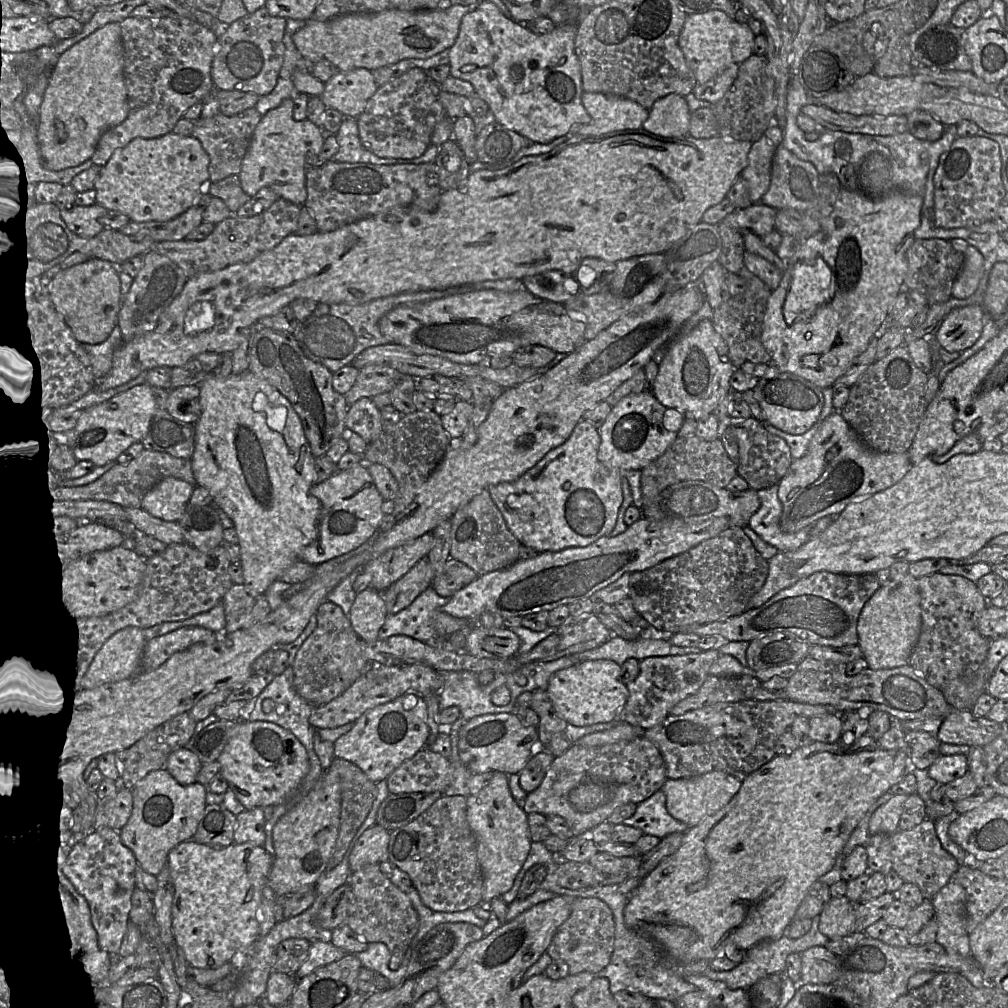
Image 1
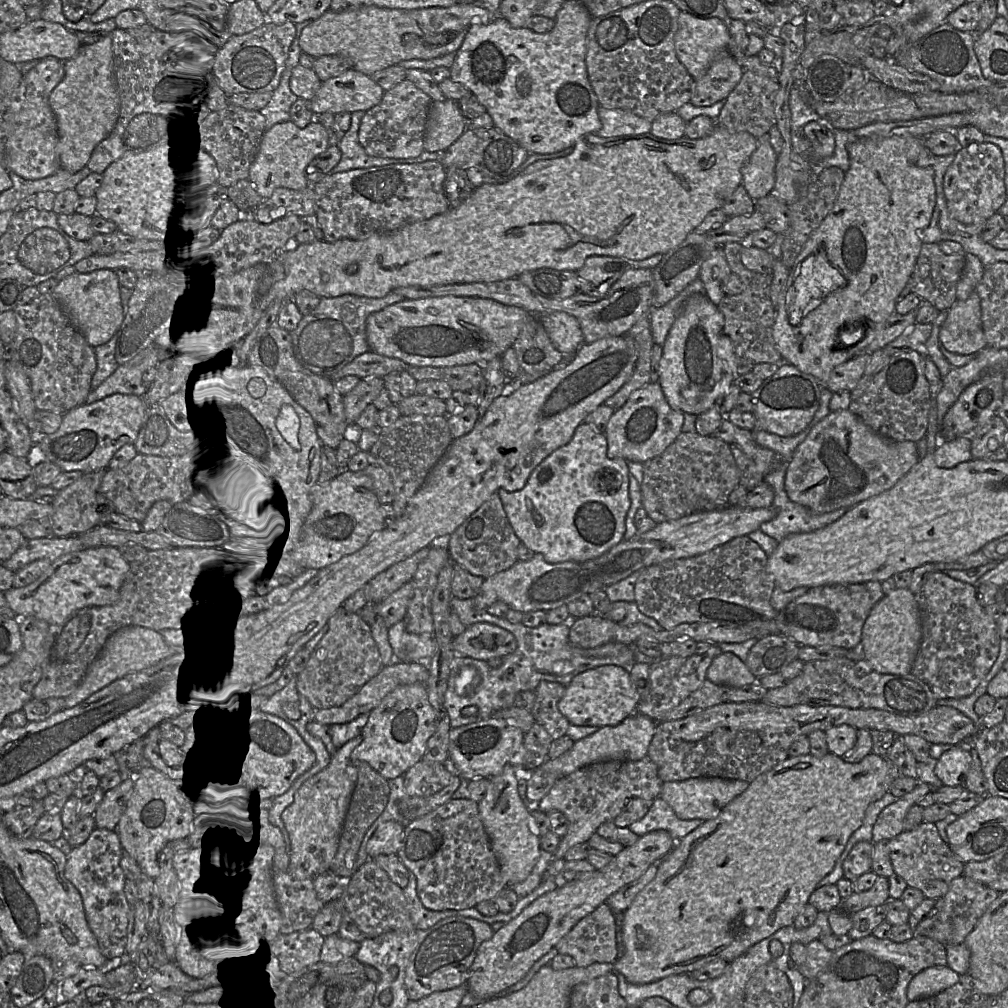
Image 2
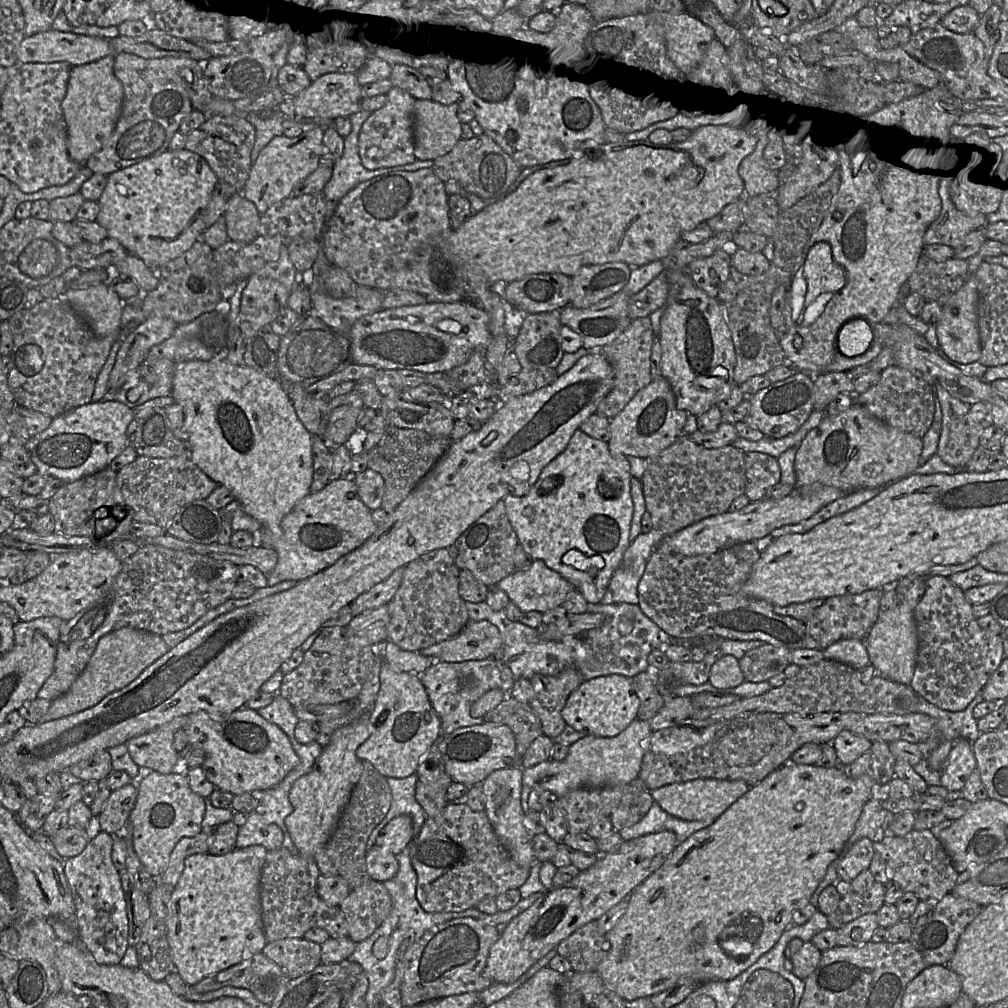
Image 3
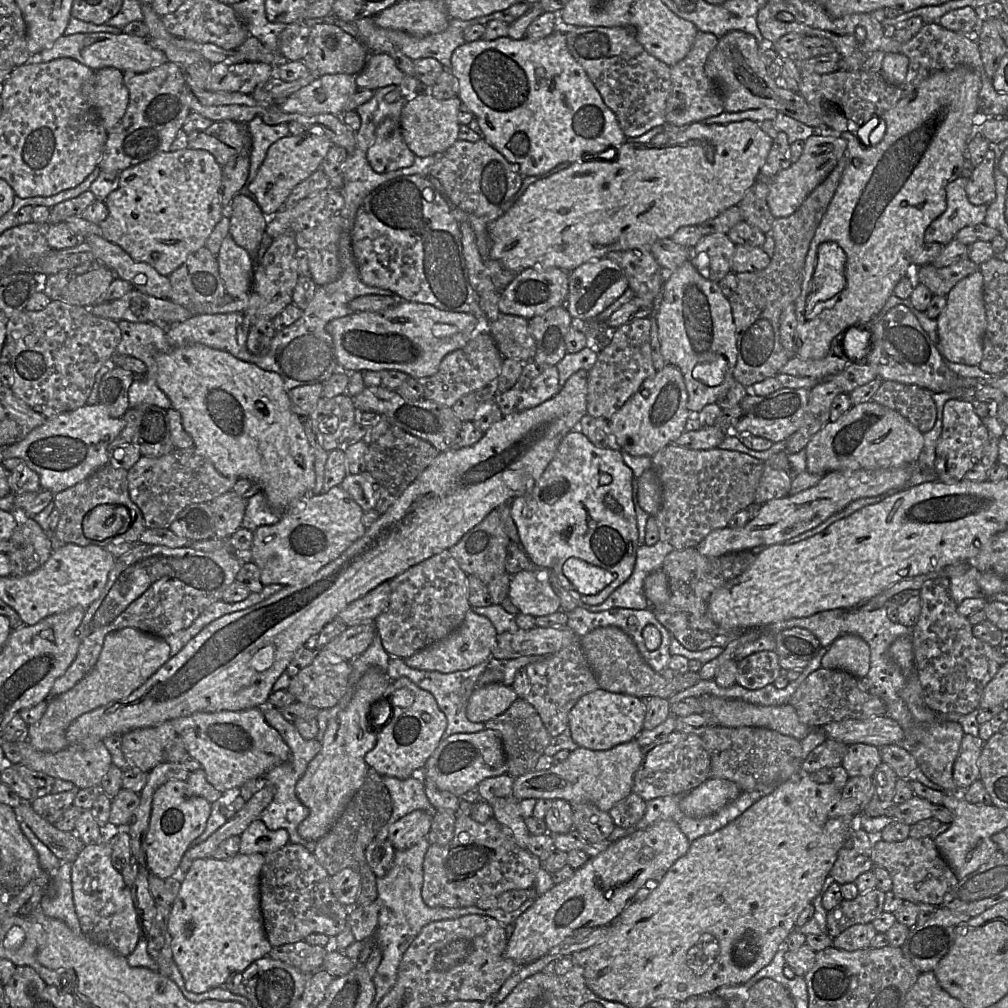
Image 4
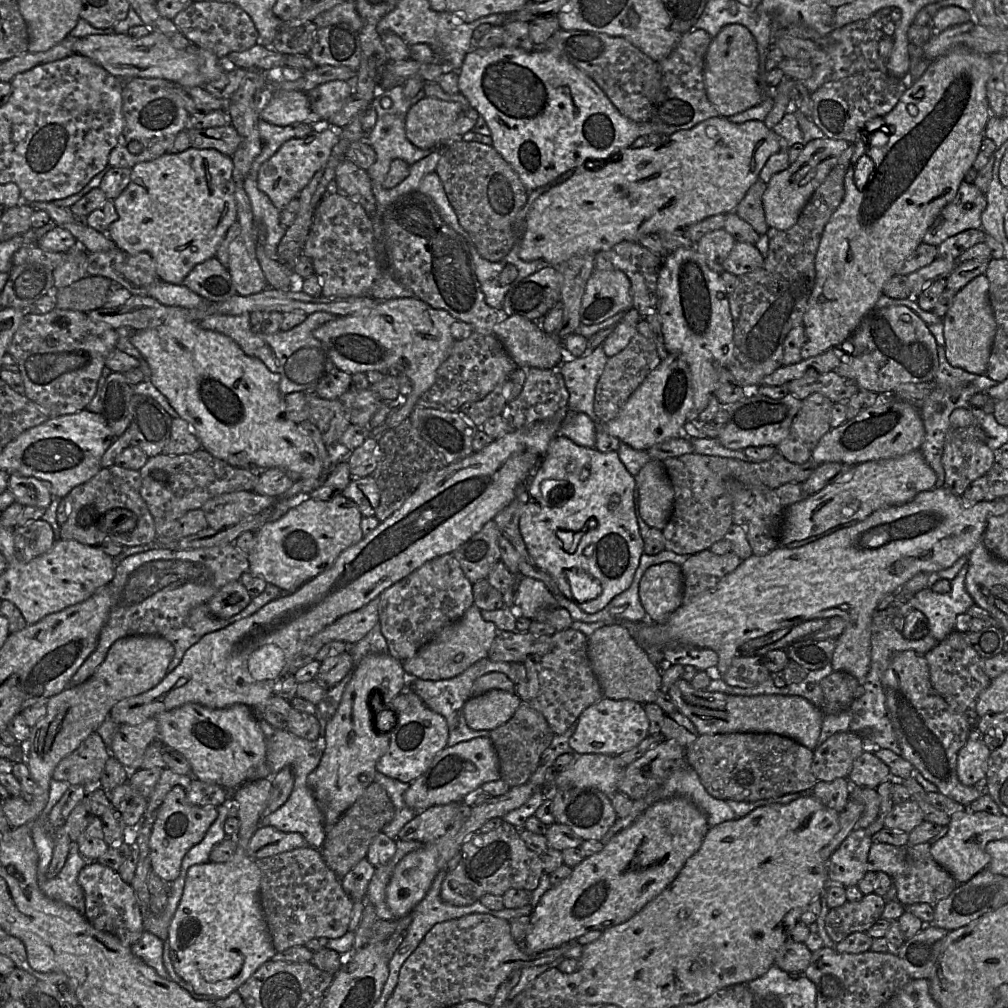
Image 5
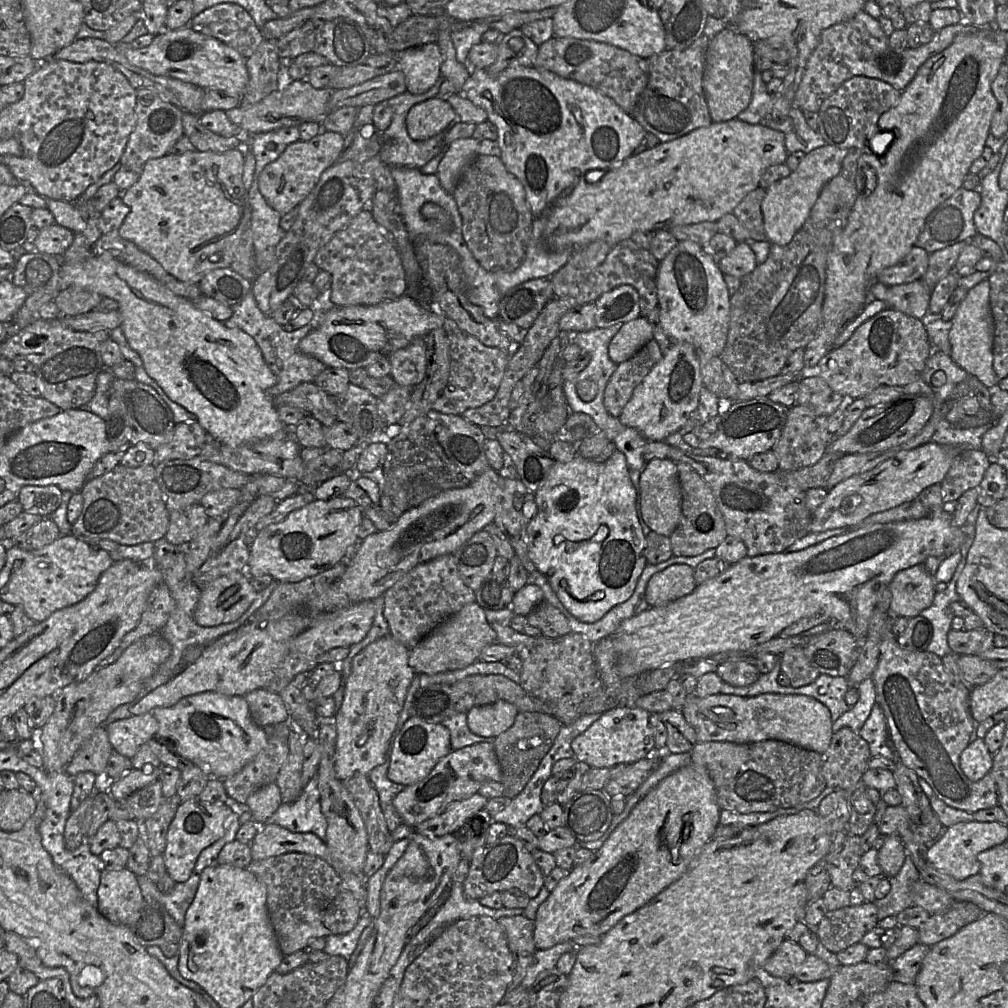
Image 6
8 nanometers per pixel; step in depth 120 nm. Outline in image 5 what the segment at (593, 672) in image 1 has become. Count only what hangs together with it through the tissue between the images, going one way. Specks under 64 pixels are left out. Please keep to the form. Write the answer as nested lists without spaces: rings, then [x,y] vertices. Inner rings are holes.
[[[602,697],[586,708],[577,719],[577,727],[569,739],[569,745],[578,755],[606,754],[617,756],[631,750],[649,735],[649,719],[644,706],[624,699]]]

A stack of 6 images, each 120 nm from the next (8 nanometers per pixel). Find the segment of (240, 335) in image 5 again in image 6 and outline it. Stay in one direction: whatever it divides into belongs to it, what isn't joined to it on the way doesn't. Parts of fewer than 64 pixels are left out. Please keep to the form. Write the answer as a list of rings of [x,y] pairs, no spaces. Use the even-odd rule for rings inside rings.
[[[251,290],[240,303],[231,308],[232,316],[223,324],[227,328],[238,328],[250,335],[261,349],[265,362],[277,376],[277,383],[269,389],[270,396],[276,397],[299,384],[314,382],[316,377],[327,368],[323,362],[313,356],[301,353],[298,348],[301,339],[314,329],[315,322],[295,331],[287,332],[271,316],[261,312]]]

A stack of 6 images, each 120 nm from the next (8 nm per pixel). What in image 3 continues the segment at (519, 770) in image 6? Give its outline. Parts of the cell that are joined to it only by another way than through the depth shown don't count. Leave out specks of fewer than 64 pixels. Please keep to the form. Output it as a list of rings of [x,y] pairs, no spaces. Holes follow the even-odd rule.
[[[506,697],[496,708],[486,713],[484,723],[508,726],[515,737],[518,766],[531,743],[543,734],[542,724],[537,713],[529,704]]]

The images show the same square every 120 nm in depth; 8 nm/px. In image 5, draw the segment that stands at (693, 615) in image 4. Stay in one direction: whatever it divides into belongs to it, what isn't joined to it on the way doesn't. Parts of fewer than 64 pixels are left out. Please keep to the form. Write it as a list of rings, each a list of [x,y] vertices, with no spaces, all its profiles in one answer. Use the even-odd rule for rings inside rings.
[[[710,550],[692,554],[681,565],[683,573],[683,603],[714,587],[724,576],[733,572],[743,560],[735,553],[717,555]]]

